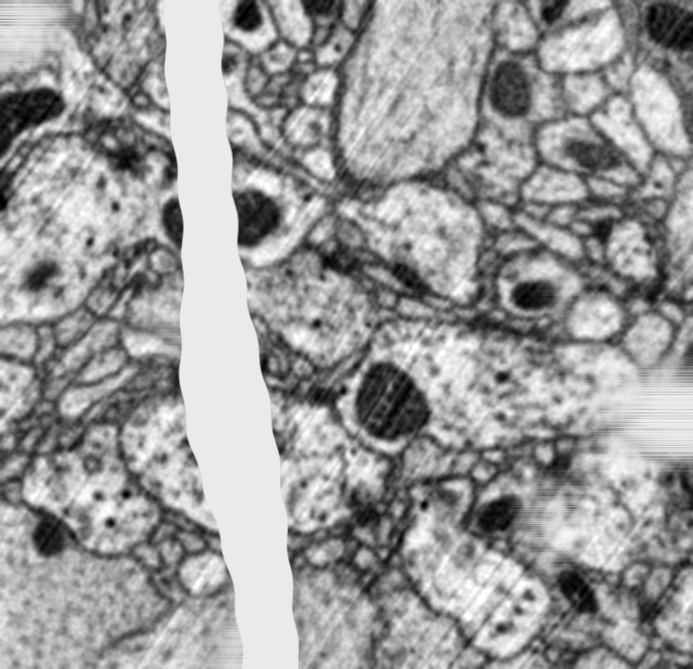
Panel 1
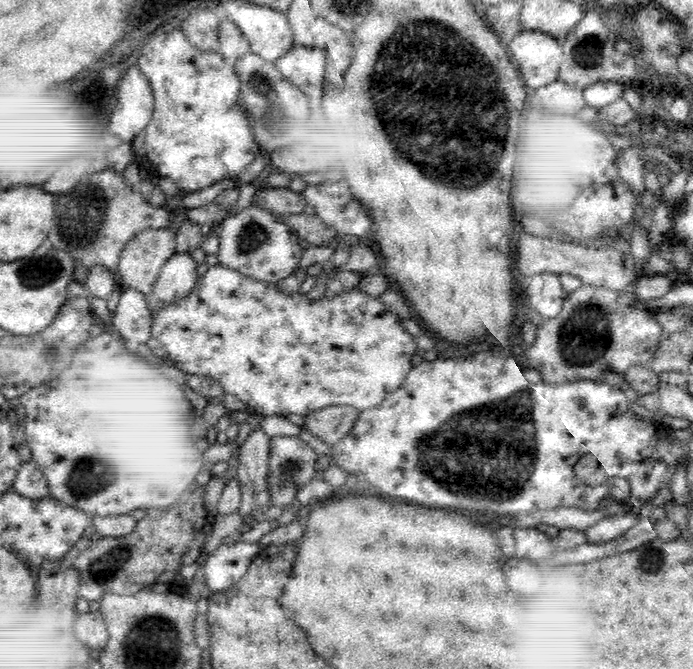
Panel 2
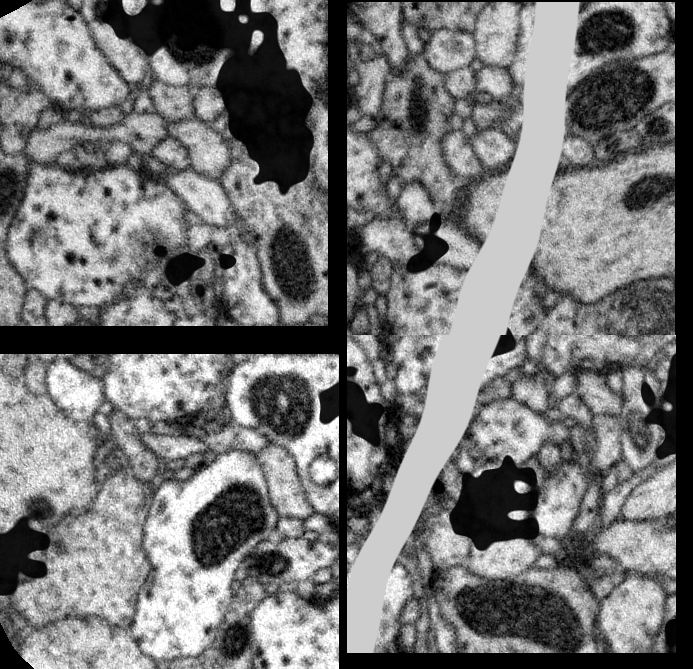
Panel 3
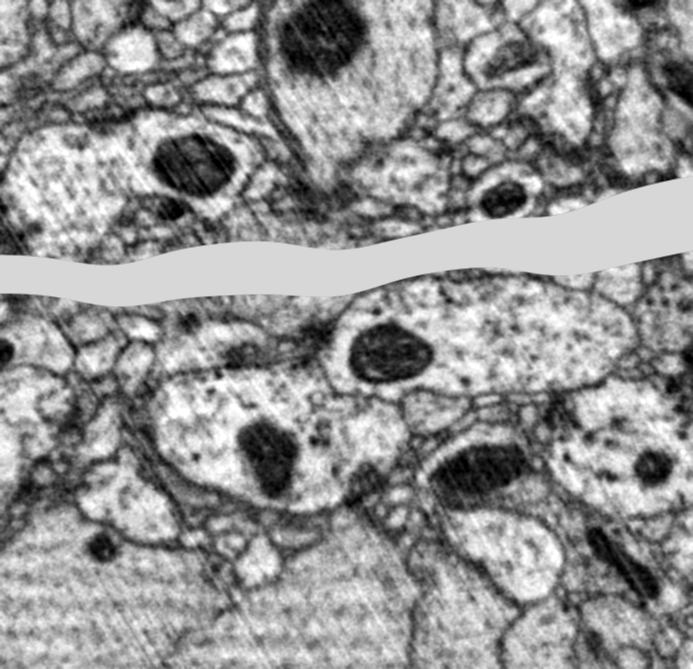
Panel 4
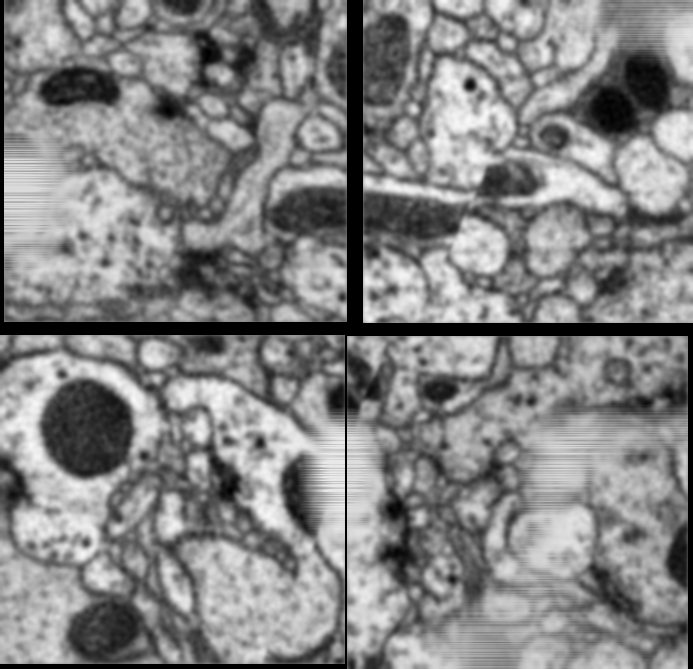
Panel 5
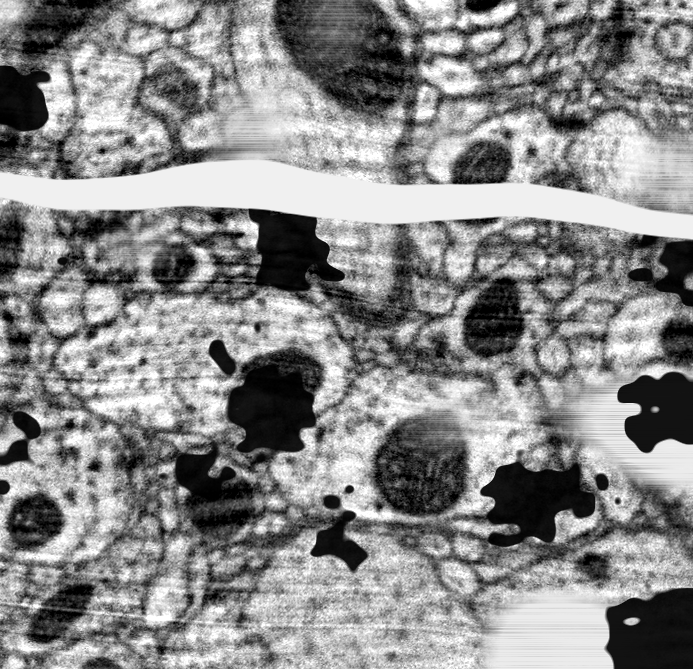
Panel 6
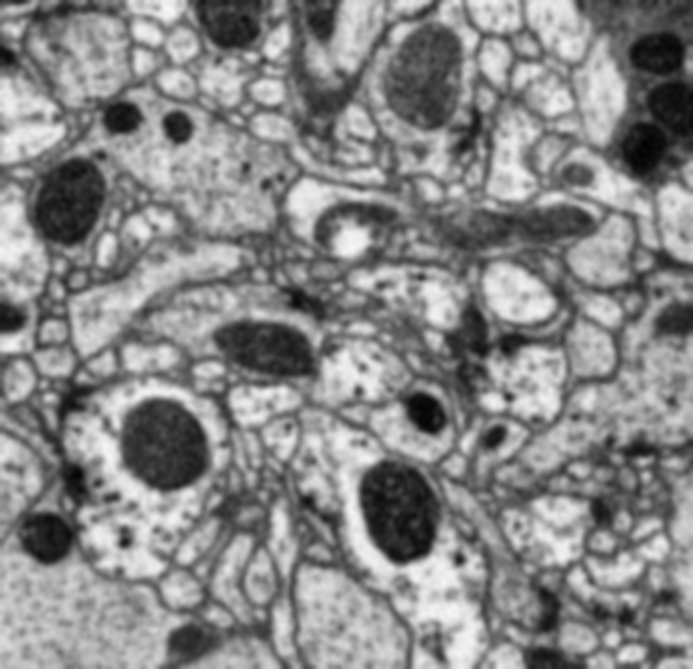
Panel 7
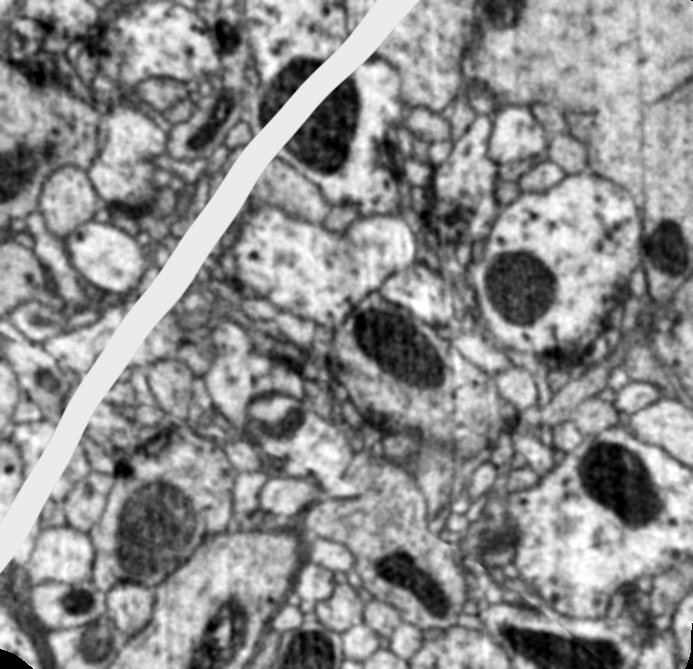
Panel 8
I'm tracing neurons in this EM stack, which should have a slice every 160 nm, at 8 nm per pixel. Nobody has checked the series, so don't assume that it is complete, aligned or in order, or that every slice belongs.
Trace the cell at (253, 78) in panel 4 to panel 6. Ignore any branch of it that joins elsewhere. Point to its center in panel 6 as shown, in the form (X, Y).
(457, 115)

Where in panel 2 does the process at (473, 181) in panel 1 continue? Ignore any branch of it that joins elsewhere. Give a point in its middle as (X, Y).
(304, 68)

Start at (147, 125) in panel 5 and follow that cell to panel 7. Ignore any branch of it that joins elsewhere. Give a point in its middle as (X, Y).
(227, 184)

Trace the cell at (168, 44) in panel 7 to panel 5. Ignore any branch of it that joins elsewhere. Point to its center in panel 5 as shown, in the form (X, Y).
(135, 10)

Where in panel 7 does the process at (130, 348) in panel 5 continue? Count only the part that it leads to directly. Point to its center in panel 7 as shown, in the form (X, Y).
(161, 357)

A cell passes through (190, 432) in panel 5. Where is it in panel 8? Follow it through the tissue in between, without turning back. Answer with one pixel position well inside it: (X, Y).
(302, 267)

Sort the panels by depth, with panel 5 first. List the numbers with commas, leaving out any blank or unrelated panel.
5, 7, 8, 3, 1, 4, 6, 2

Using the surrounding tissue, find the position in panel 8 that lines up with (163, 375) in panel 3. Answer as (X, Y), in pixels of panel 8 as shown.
(460, 198)

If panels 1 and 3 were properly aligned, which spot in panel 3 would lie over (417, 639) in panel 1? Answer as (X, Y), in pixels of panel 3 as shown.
(116, 566)

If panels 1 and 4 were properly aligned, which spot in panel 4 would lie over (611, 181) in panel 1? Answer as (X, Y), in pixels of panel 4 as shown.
(552, 74)

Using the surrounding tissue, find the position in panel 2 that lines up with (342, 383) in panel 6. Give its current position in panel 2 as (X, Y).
(413, 372)

